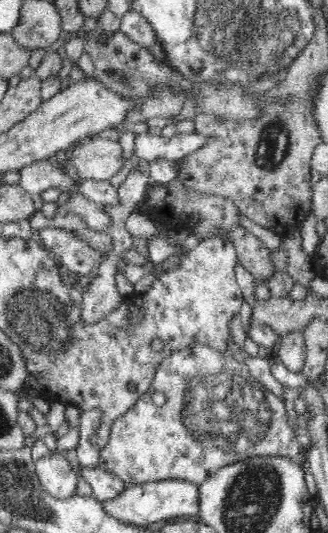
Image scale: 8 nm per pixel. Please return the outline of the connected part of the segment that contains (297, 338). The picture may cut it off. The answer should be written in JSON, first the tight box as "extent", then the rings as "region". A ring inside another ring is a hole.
{"extent":[273,331,307,373],"region":[[[293,331],[281,336],[273,353],[292,373],[301,372],[307,357],[303,332]]]}

